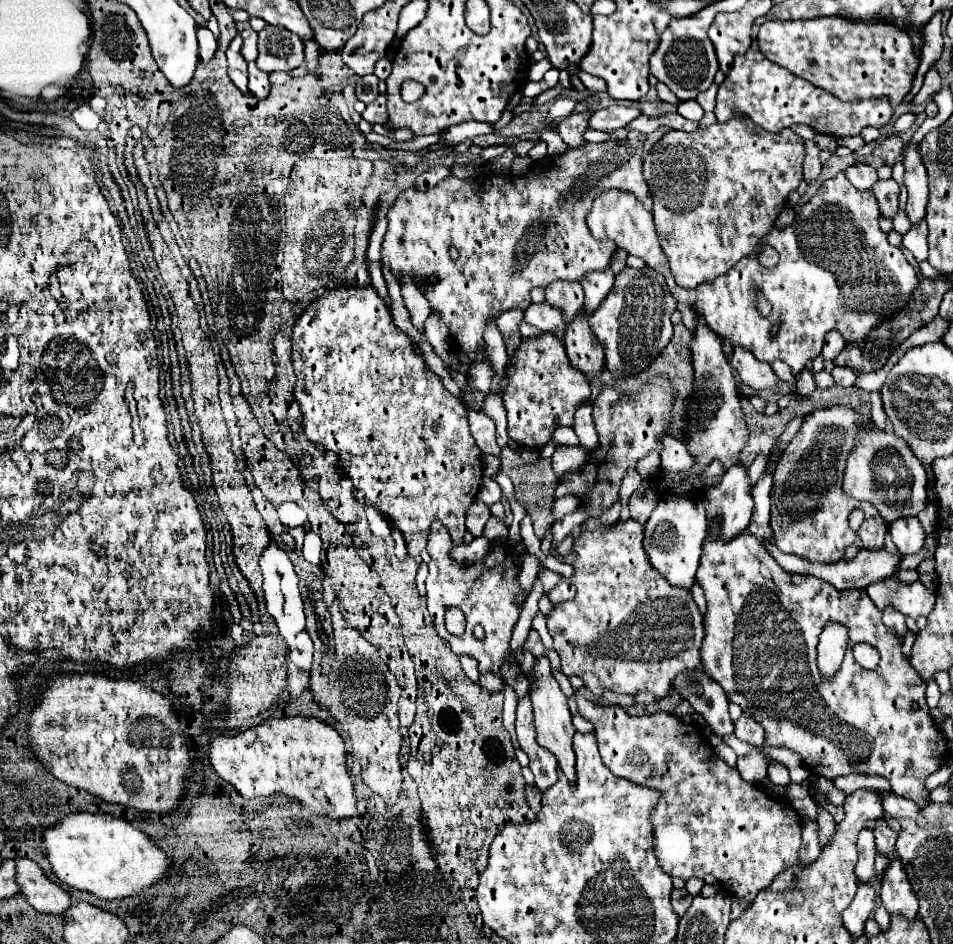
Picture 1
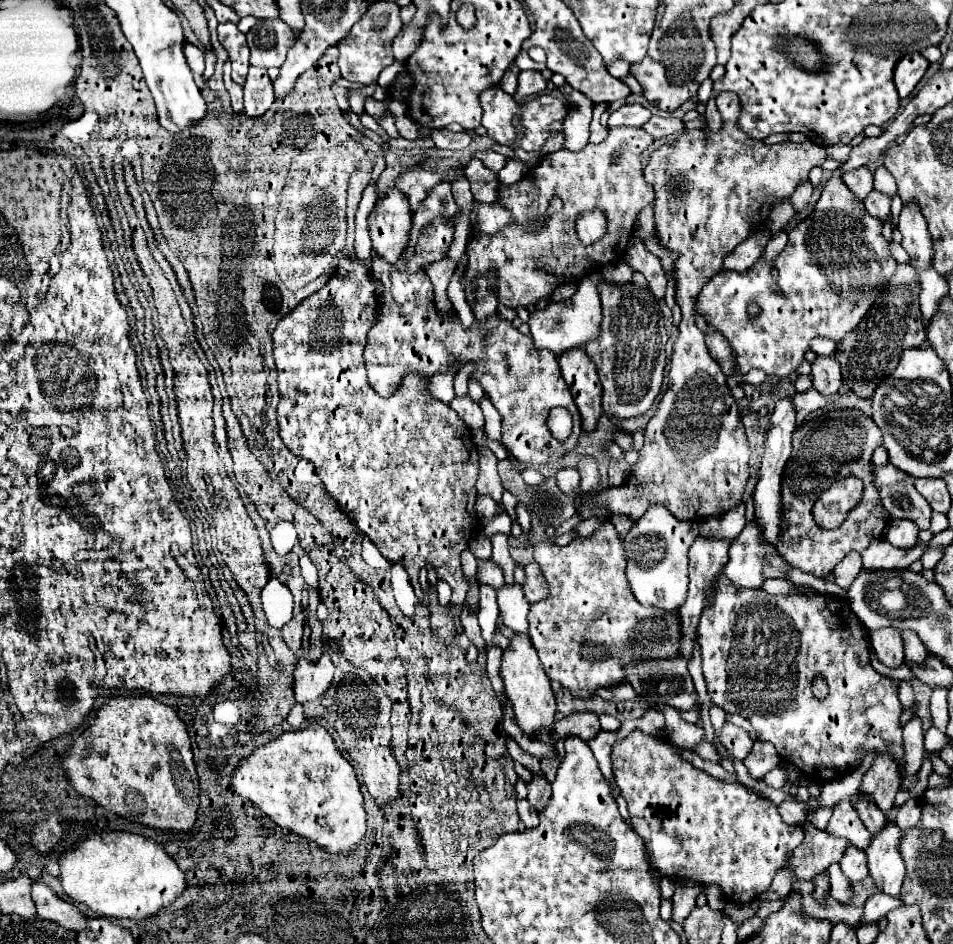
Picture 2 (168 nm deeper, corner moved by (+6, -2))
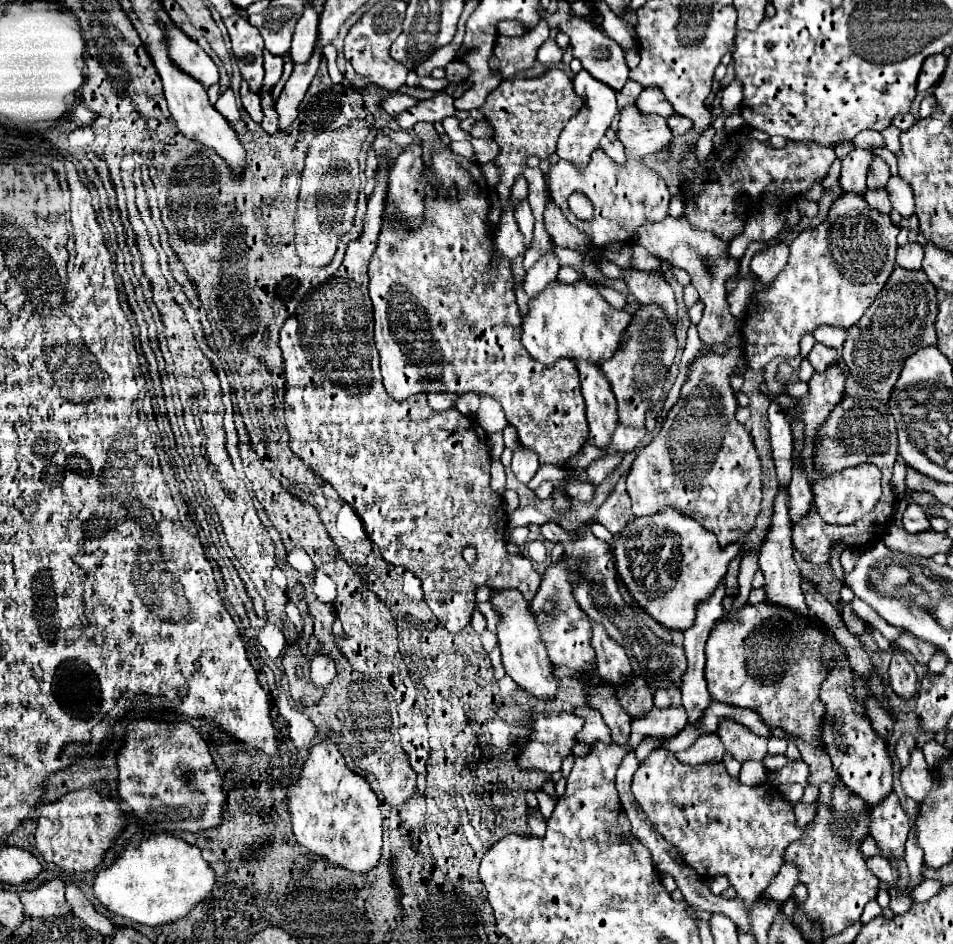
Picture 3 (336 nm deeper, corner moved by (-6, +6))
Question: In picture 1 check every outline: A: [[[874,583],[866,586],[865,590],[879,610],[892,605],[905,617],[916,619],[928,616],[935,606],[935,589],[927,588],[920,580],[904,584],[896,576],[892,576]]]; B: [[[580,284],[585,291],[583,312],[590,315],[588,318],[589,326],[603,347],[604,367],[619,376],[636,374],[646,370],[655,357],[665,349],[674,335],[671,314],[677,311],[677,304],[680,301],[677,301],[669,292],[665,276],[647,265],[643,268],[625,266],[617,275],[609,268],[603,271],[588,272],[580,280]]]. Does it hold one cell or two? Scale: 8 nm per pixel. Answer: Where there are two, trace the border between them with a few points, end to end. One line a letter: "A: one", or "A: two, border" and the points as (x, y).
A: one
B: two, border (615, 274), (612, 287), (589, 314)

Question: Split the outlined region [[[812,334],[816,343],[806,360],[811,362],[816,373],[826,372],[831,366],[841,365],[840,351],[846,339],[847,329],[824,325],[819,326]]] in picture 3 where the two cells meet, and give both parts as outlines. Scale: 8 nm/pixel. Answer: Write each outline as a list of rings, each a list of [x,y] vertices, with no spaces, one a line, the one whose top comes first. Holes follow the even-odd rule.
[[[824,325],[819,326],[812,334],[816,342],[820,342],[820,344],[824,344],[828,348],[836,348],[837,351],[842,351],[847,329],[839,326]]]
[[[816,342],[812,348],[806,360],[811,362],[816,373],[826,372],[831,366],[841,365],[842,357],[836,348],[828,348],[820,342]]]

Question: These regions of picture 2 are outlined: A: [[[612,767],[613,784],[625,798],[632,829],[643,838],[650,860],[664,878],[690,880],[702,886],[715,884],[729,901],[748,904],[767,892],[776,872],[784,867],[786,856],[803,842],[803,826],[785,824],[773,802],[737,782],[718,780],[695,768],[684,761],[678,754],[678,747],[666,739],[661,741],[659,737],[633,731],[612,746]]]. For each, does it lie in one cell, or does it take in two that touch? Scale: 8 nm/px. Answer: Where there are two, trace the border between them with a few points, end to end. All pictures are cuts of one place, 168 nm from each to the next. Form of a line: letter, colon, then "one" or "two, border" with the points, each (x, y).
A: one

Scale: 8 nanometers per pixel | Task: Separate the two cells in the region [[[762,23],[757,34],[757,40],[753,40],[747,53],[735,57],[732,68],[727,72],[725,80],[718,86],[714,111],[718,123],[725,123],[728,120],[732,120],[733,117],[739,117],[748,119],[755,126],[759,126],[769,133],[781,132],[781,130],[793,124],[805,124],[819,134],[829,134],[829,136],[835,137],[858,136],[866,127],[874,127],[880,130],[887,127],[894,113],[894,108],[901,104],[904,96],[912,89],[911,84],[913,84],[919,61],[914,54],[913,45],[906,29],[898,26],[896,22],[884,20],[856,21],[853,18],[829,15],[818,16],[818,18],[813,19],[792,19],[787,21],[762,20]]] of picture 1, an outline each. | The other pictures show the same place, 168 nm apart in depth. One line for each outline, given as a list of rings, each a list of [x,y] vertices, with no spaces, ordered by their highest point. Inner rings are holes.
[[[836,15],[818,16],[813,19],[792,19],[787,21],[762,20],[757,34],[761,53],[789,72],[811,82],[818,89],[825,90],[843,102],[862,102],[866,99],[888,99],[897,108],[910,92],[918,68],[918,58],[913,51],[906,29],[893,21],[856,21]]]
[[[753,40],[747,53],[735,57],[732,68],[727,72],[725,80],[718,86],[714,115],[718,123],[728,122],[733,117],[746,118],[755,124],[755,126],[759,126],[762,130],[769,133],[781,132],[781,130],[793,124],[805,124],[813,128],[816,133],[842,137],[858,136],[866,127],[874,127],[880,130],[884,129],[887,127],[894,113],[893,110],[892,103],[889,103],[888,99],[866,99],[862,102],[855,103],[843,102],[836,96],[833,96],[833,94],[818,89],[811,82],[797,77],[797,75],[789,72],[786,68],[782,68],[782,66],[768,60],[761,53],[758,41]]]

